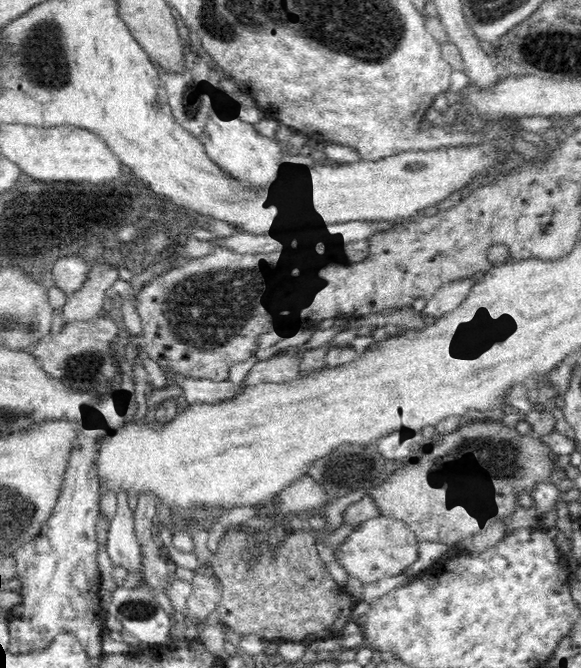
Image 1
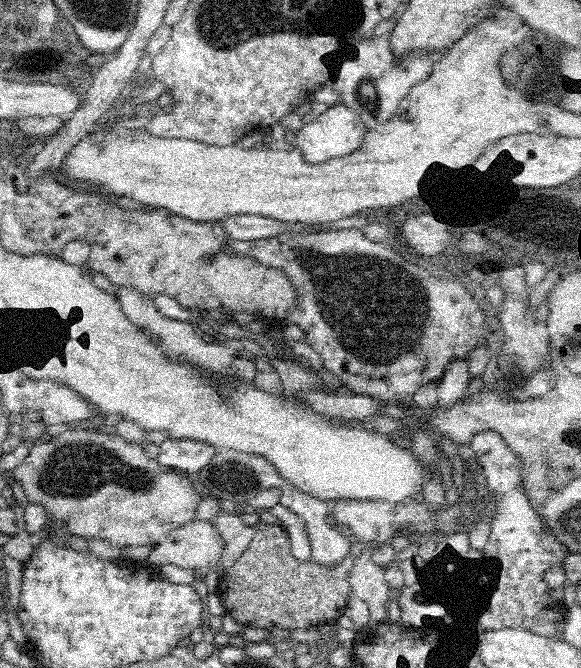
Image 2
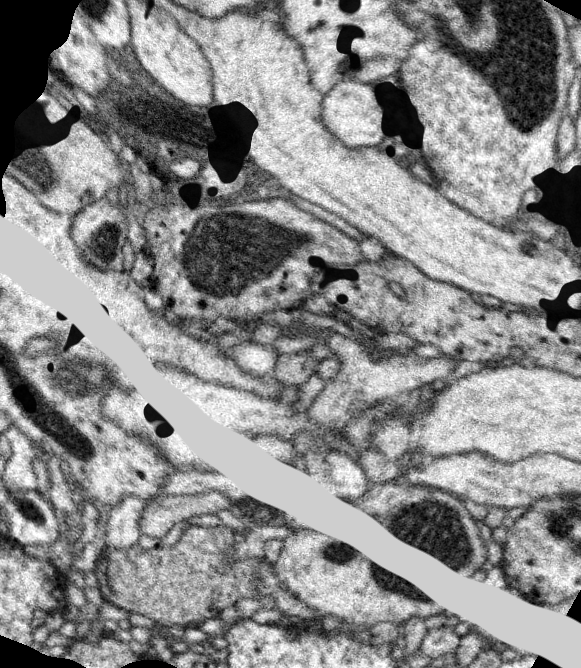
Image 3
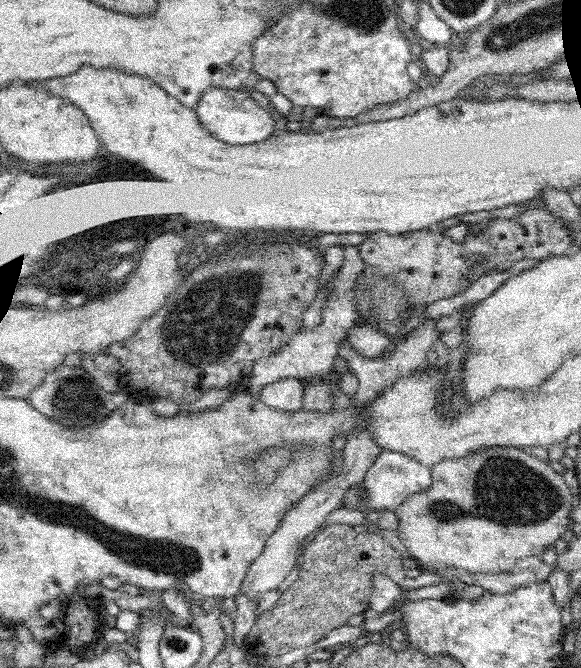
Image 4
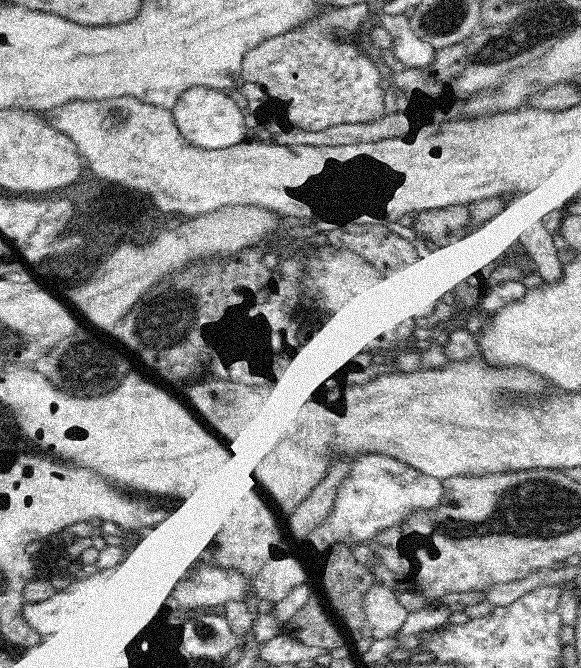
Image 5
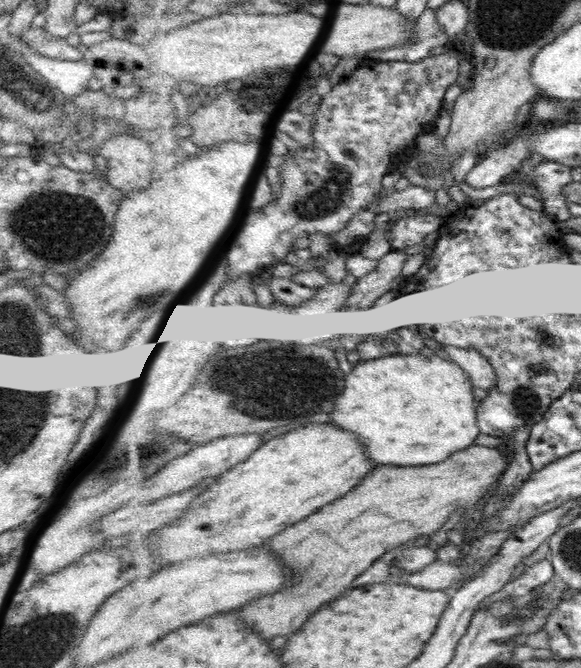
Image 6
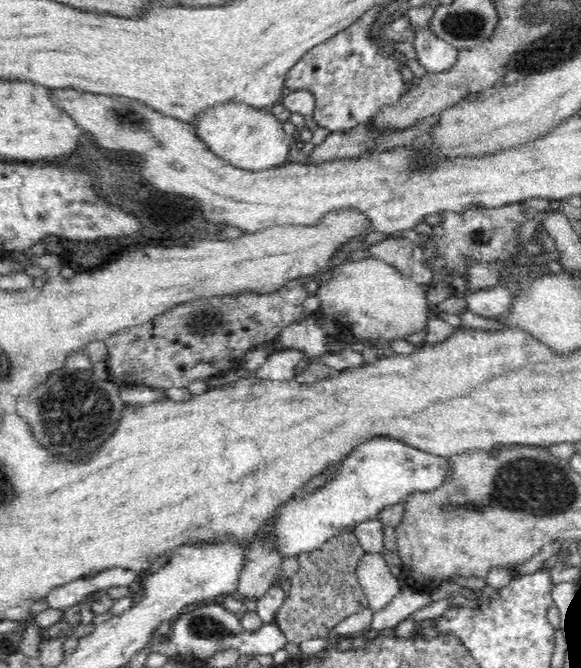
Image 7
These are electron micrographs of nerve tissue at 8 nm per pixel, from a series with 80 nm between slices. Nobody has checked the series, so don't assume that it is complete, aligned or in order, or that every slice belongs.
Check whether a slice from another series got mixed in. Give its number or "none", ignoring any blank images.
6

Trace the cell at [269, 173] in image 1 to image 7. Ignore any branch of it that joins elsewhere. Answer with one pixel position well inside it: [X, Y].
[249, 138]

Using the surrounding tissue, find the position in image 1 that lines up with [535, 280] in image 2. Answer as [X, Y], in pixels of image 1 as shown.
[67, 278]

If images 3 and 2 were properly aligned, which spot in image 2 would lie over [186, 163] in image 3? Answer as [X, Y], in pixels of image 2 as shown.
[472, 240]

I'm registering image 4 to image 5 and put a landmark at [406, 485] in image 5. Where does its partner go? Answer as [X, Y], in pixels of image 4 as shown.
[408, 479]

